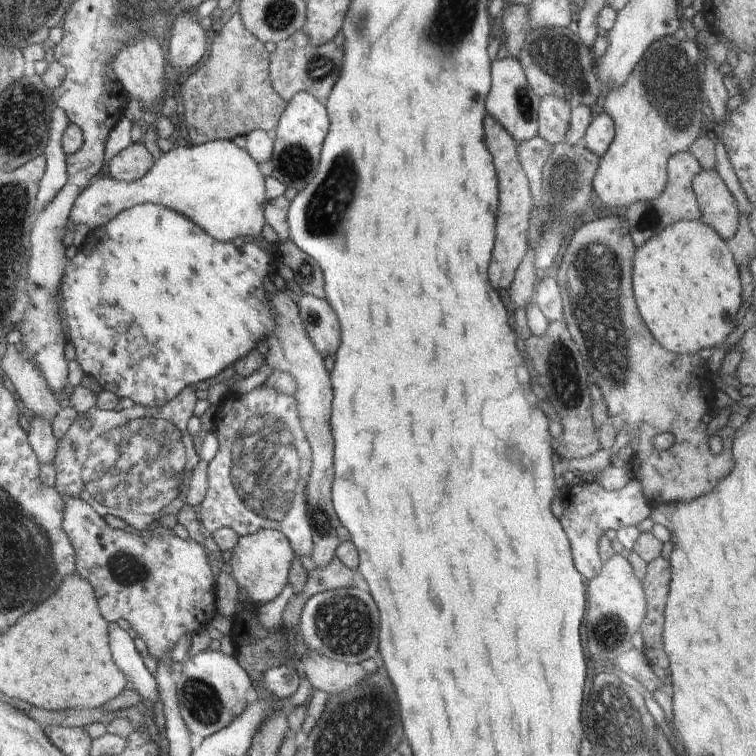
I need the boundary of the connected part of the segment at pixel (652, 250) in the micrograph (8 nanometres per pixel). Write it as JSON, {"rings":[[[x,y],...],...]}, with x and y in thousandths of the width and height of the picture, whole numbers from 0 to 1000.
{"rings":[[[927,291],[892,294],[843,327],[836,360],[839,394],[849,423],[873,458],[894,468],[910,468],[944,460],[960,450],[975,429],[976,407],[981,402],[976,353],[962,319]]]}

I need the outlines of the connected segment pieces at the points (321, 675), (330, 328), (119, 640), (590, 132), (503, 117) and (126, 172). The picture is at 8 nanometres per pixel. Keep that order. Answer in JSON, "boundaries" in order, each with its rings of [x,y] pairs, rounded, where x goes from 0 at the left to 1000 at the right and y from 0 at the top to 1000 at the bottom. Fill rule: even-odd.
{"boundaries":[[[[389,839],[388,860],[401,894],[413,905],[415,913],[433,915],[435,919],[452,915],[484,894],[476,878],[458,878],[437,873],[418,860],[399,853],[399,841]]],[[[402,389],[393,403],[397,423],[423,471],[442,468],[450,455],[450,429],[437,401],[430,394]]],[[[146,824],[146,854],[155,881],[169,896],[169,903],[177,910],[192,930],[202,934],[210,926],[208,902],[196,888],[188,868],[177,856],[177,848],[156,824]]],[[[791,143],[786,159],[780,161],[780,167],[775,169],[772,183],[767,190],[780,198],[783,204],[788,204],[796,209],[802,204],[802,198],[807,196],[813,179],[813,164],[810,156],[802,151],[802,147]]],[[[663,73],[651,81],[651,116],[642,132],[643,151],[648,151],[680,185],[689,188],[709,179],[714,128],[700,115],[687,77]]],[[[185,187],[153,204],[146,212],[139,229],[149,237],[156,237],[156,241],[180,241],[190,230],[196,230],[196,225],[206,213]]]]}

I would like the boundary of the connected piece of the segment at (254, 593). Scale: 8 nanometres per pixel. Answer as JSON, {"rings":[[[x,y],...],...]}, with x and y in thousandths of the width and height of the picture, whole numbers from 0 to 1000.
{"rings":[[[347,700],[340,705],[316,710],[315,720],[307,728],[304,749],[307,765],[320,778],[333,800],[344,796],[352,799],[362,794],[381,772],[381,759],[386,751],[386,741],[392,733],[384,722],[382,714],[368,701]]]}

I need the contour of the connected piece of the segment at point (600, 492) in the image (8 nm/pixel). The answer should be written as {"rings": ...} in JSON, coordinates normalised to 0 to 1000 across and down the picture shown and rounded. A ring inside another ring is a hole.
{"rings":[[[847,635],[832,636],[823,648],[807,651],[791,639],[766,638],[743,660],[743,685],[741,690],[749,704],[755,734],[762,754],[775,765],[786,765],[796,754],[798,742],[792,735],[791,716],[802,701],[817,701],[823,696],[844,696],[854,685],[861,685],[862,671],[852,656],[852,643]]]}

